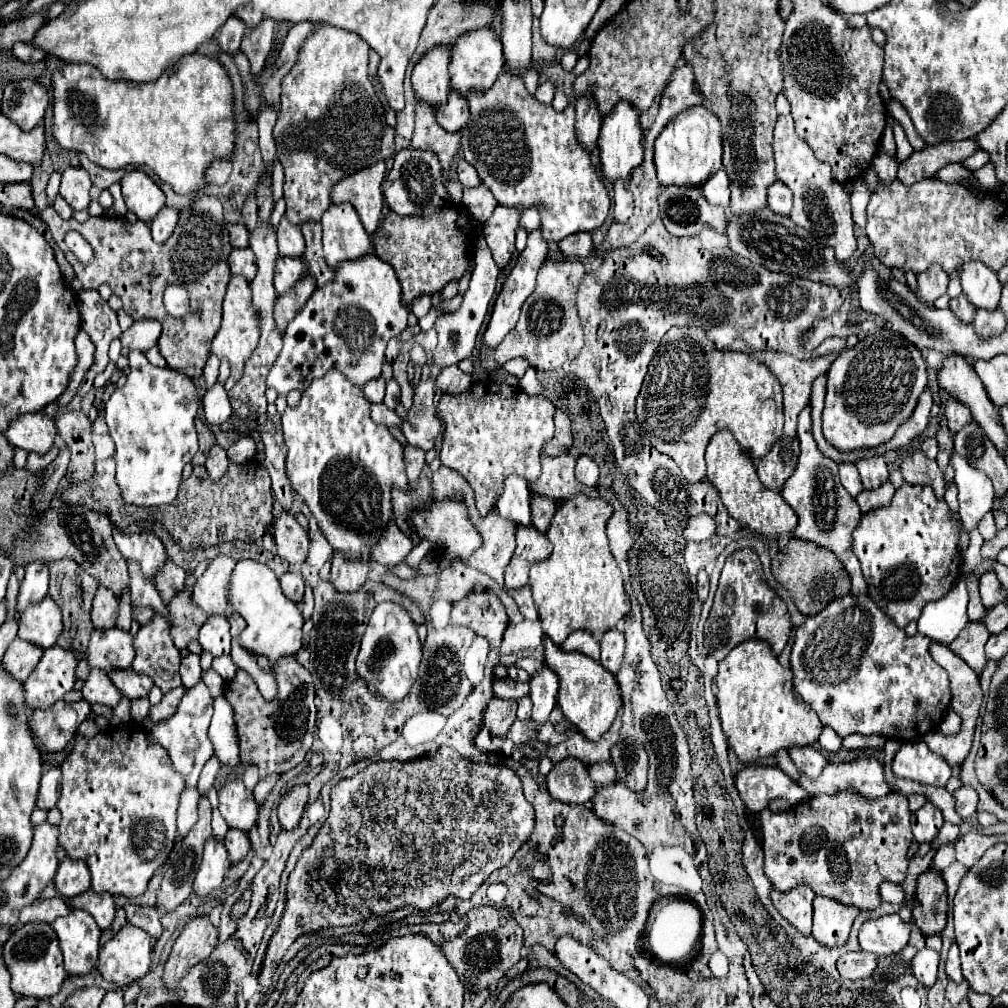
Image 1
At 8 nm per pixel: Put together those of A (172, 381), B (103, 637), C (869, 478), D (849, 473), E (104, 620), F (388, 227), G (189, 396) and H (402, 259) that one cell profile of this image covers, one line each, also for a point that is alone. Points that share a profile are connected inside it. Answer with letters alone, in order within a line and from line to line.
A G
B
C
D
E
F H

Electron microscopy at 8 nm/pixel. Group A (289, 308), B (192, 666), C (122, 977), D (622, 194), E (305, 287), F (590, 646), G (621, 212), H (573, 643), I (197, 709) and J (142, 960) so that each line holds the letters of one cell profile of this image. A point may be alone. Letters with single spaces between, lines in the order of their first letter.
A E
B
C J
D G
F H
I

